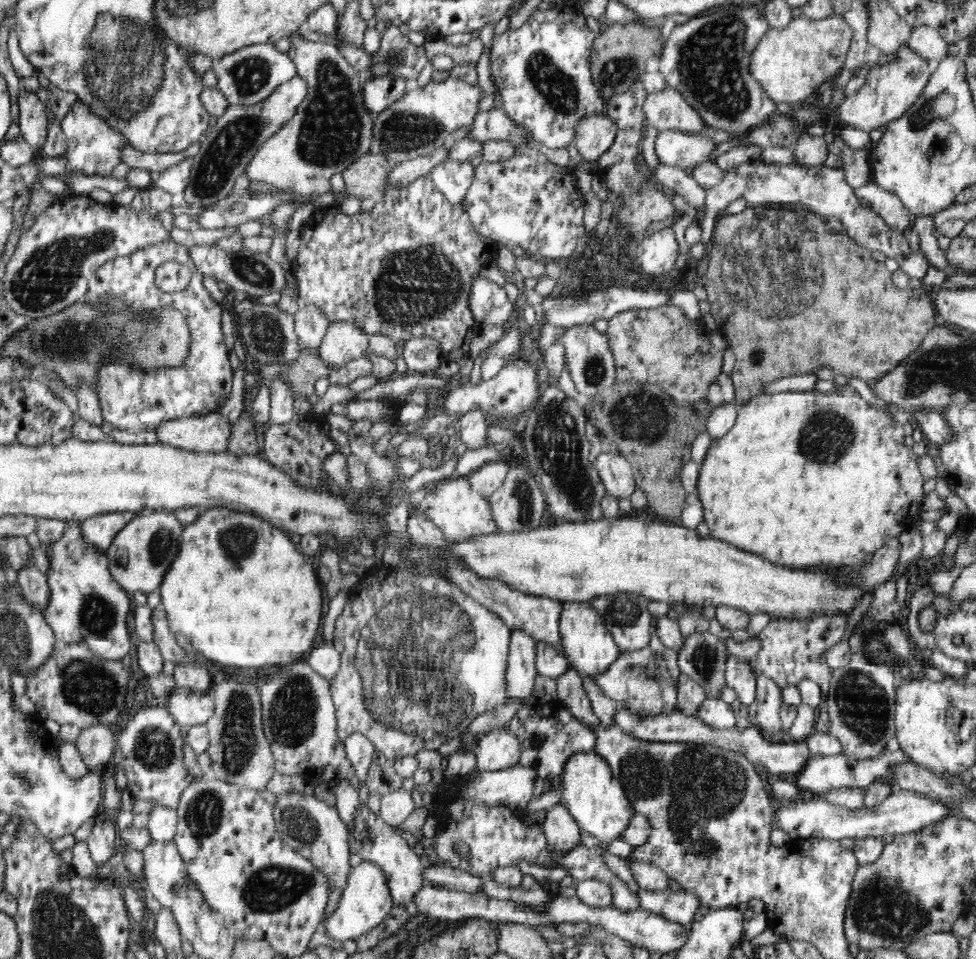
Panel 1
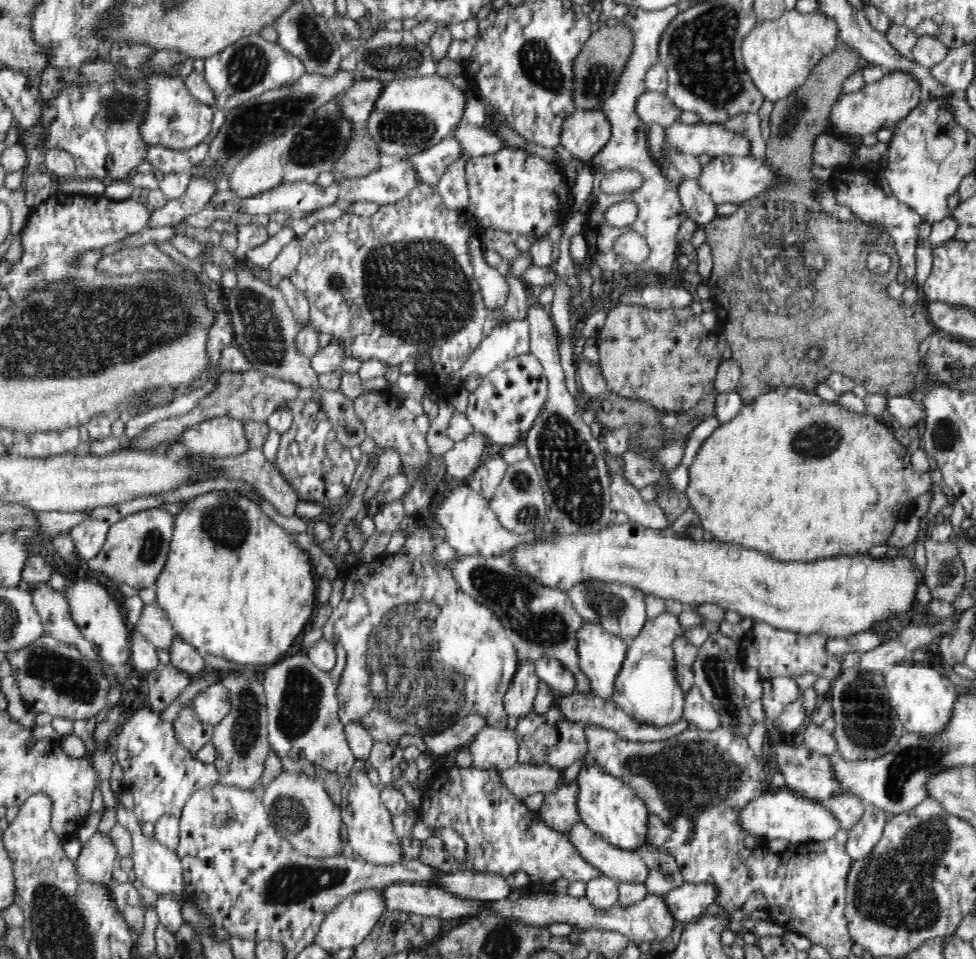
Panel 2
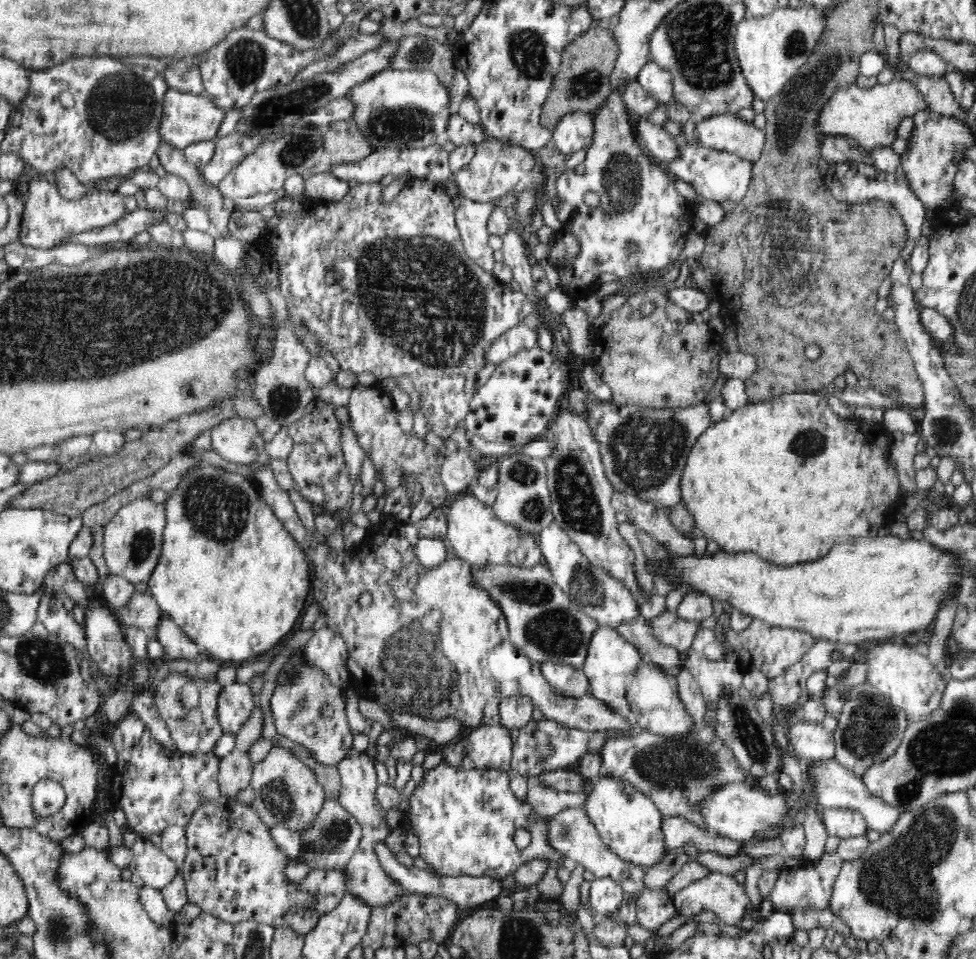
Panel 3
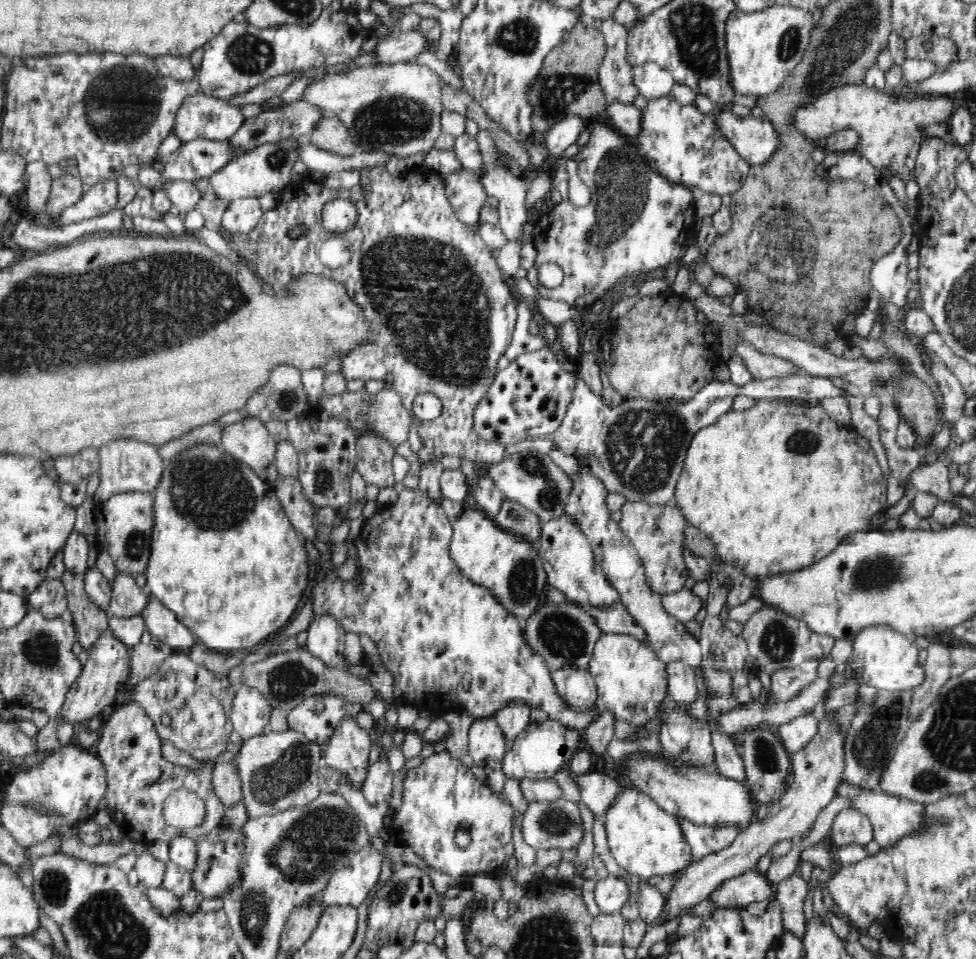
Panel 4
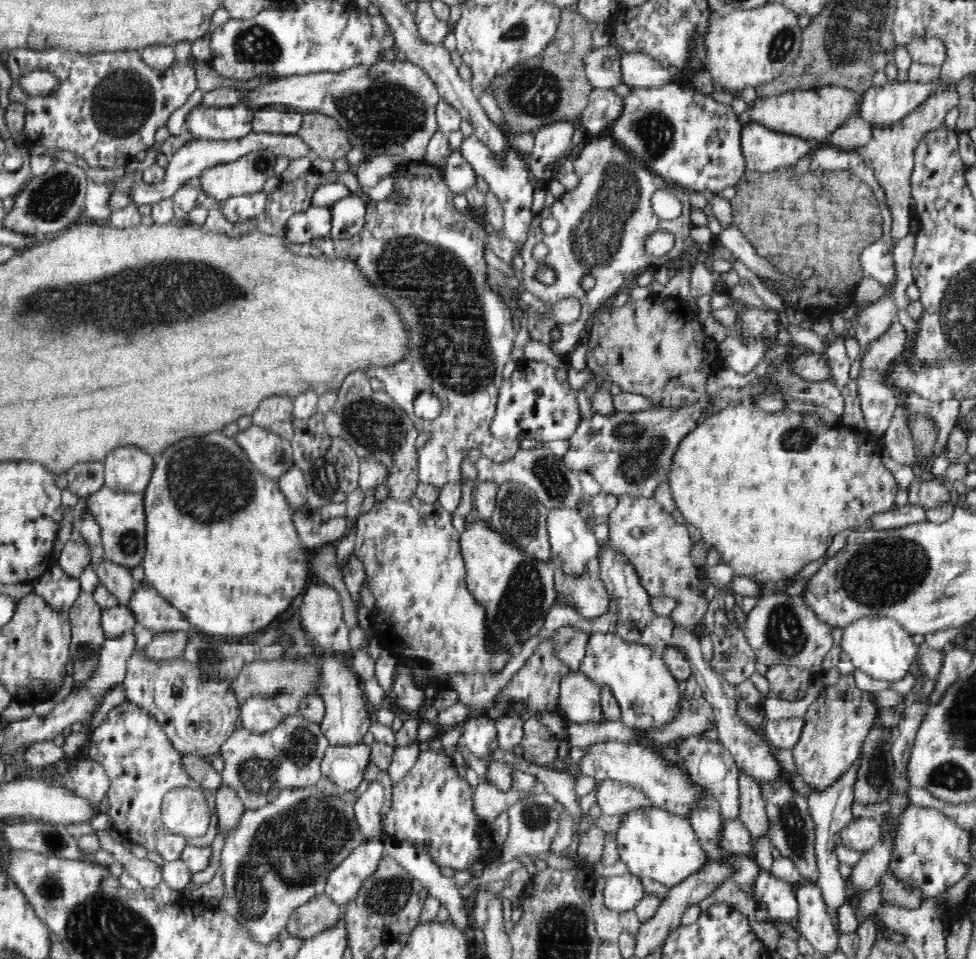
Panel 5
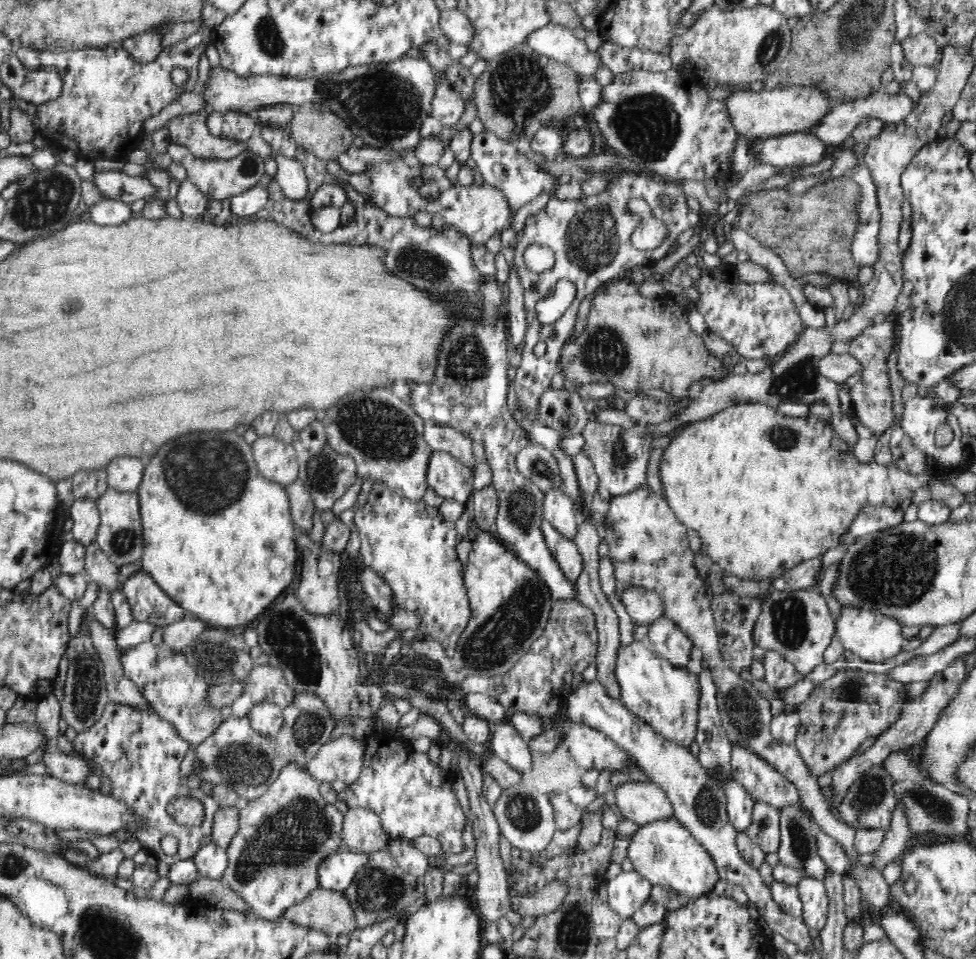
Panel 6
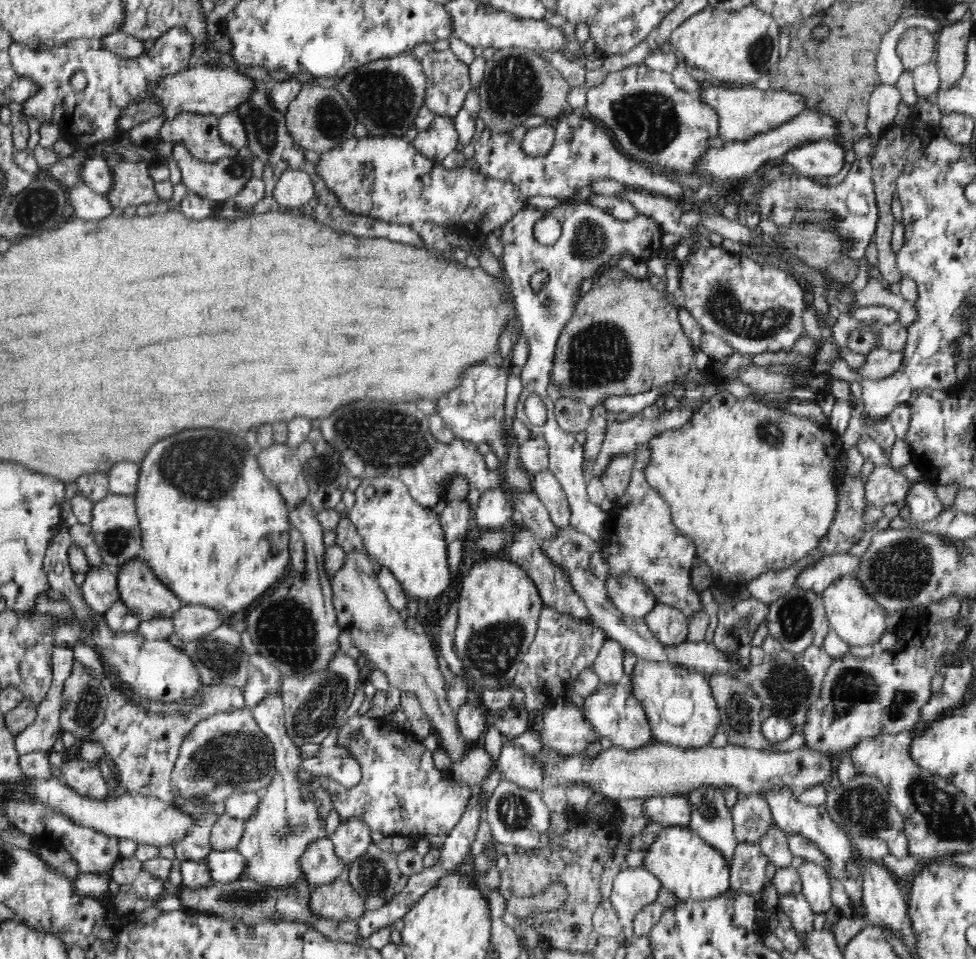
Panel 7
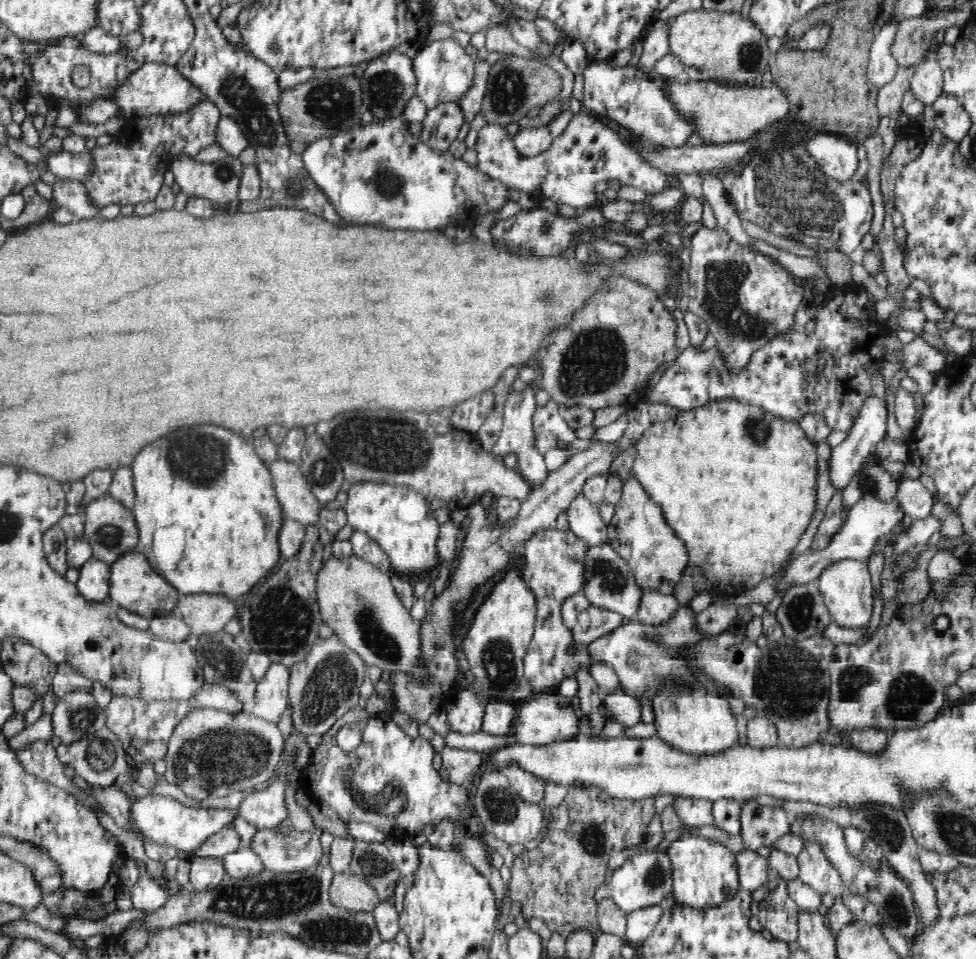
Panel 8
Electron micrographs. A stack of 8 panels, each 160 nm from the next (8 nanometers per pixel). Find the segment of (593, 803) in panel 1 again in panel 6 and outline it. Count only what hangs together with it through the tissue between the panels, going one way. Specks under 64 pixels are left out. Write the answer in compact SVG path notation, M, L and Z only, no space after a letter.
M676 817L639 827L629 842L626 856L631 860L633 869L653 885L673 888L688 898L697 899L711 894L712 888L721 879L713 856Z

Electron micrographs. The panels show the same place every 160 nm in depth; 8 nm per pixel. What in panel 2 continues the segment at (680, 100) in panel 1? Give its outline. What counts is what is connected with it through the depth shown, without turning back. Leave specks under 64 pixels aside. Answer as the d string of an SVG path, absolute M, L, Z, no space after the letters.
M646 91L638 97L636 113L648 128L657 124L667 129L680 122L680 116L683 111L675 107L665 93Z

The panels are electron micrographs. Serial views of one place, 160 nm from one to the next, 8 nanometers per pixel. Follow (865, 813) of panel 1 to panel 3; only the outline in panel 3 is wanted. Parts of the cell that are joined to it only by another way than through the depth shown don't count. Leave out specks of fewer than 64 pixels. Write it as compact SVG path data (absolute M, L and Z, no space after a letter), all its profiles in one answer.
M729 782L718 785L703 796L696 804L696 811L700 813L701 822L706 828L742 844L757 835L758 831L782 824L786 817L784 804L784 792L770 795L749 782Z

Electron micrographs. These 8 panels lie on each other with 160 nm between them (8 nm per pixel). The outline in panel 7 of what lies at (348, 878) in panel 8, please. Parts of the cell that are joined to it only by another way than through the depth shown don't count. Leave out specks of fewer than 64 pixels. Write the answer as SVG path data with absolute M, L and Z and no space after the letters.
M345 876L313 888L310 907L332 919L358 919L366 912L366 899Z

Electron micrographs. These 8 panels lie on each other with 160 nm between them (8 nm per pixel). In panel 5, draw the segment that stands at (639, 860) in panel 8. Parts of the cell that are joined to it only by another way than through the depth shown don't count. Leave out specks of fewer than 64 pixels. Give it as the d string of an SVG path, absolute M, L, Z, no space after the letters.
M630 871L622 876L612 875L608 877L603 888L603 899L606 906L619 914L632 912L644 896L642 880Z

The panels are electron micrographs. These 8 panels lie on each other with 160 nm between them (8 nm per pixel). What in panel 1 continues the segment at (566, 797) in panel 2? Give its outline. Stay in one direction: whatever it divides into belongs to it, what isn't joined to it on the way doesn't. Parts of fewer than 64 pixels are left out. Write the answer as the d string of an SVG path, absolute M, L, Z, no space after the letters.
M555 805L542 826L550 850L554 853L567 853L580 843L581 828L564 805Z

